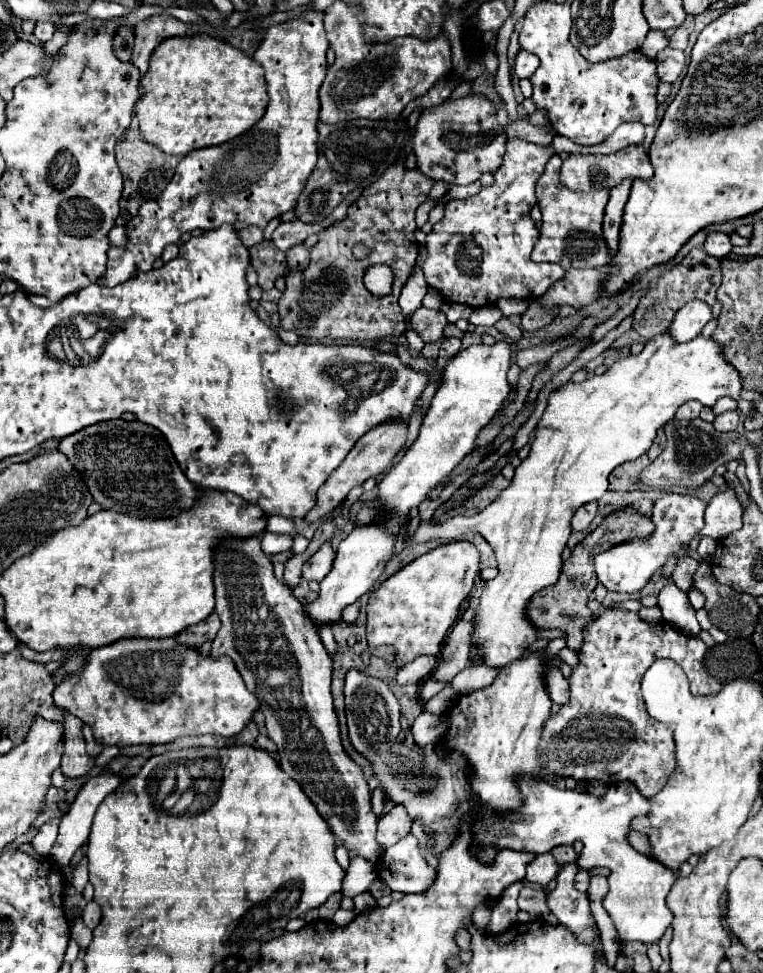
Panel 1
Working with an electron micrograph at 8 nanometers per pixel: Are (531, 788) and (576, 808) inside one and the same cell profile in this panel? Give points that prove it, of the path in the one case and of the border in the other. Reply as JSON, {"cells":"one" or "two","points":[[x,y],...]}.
{"cells":"one","points":[[554,798]]}

